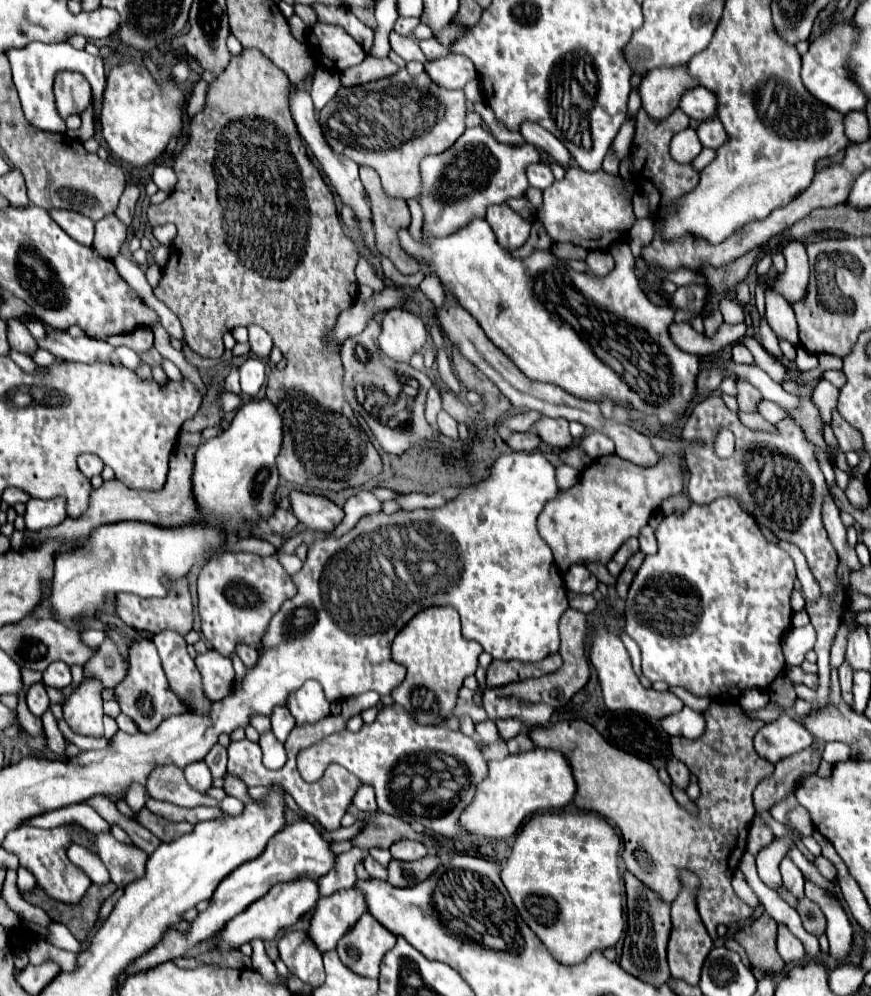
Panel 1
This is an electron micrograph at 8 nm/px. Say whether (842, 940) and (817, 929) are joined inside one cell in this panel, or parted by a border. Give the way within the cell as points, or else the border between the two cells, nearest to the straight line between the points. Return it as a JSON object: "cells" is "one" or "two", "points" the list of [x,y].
{"cells":"two","points":[[805,896],[808,897],[808,899],[815,901],[822,908],[822,911],[824,912],[824,915],[827,919],[826,934]]}

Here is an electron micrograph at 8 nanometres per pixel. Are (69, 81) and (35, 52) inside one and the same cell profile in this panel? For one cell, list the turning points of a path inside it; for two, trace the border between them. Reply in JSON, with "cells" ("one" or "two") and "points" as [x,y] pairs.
{"cells":"two","points":[[56,106],[53,84],[56,73],[60,71],[75,71],[85,74],[88,83],[90,83],[93,89],[93,96]]}

